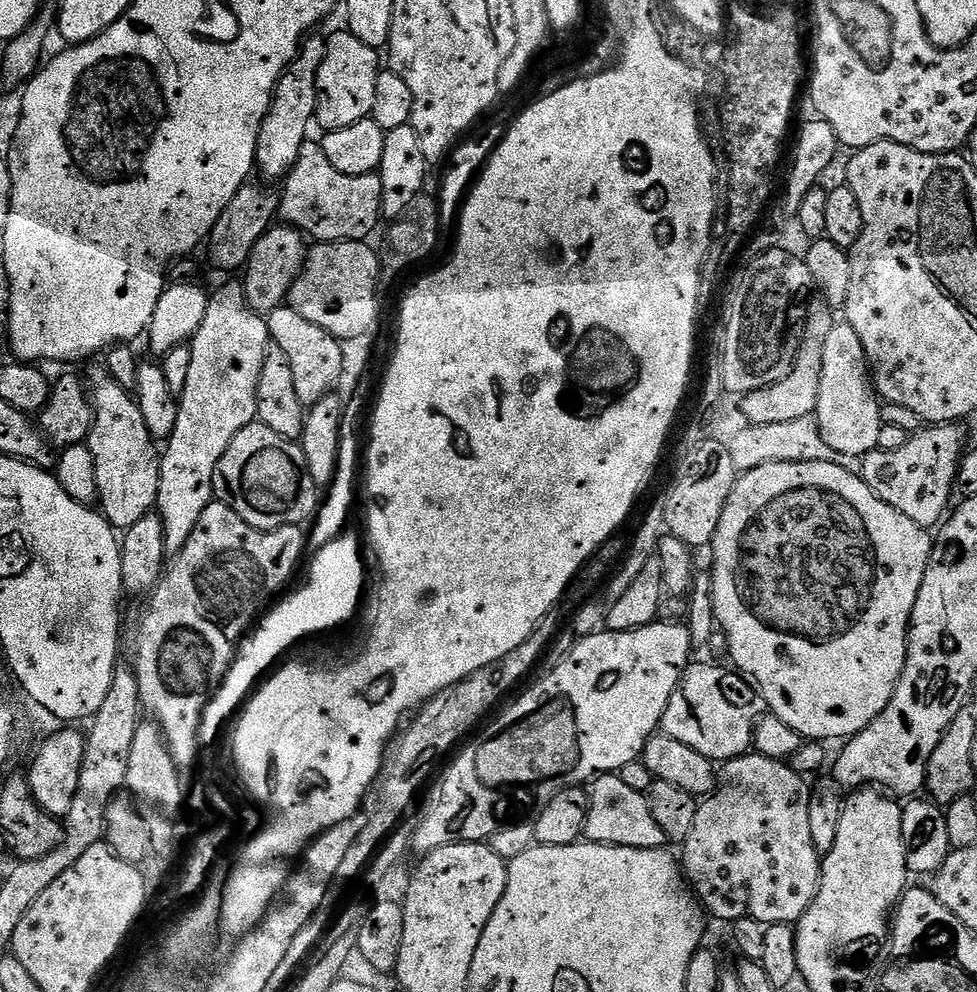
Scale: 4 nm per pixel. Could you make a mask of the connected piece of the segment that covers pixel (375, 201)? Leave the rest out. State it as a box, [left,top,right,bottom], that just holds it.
[278,138,382,242]

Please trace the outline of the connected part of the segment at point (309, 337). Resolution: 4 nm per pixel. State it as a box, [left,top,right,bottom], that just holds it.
[267,306,342,406]

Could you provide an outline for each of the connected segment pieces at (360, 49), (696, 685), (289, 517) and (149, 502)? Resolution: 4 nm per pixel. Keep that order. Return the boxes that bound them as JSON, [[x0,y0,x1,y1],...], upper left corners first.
[[315,30,382,132],[662,662,754,762],[212,422,318,530],[87,378,160,530]]

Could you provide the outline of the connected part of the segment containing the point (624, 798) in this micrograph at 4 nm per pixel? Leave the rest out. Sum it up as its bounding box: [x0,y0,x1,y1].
[584,774,666,848]

